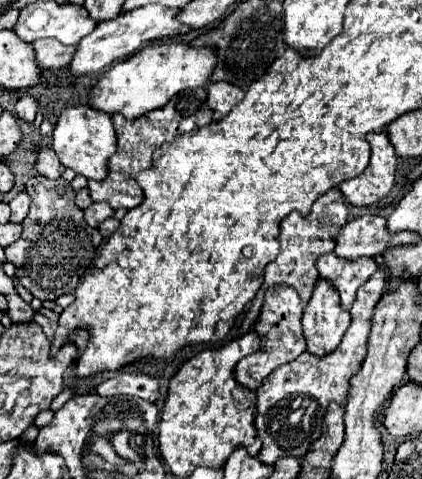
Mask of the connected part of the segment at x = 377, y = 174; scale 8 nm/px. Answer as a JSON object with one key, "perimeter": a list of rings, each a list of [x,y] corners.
{"perimeter":[[[386,131],[368,133],[368,143],[372,147],[372,157],[362,175],[340,183],[340,191],[352,205],[372,205],[384,199],[392,185],[396,173],[396,155]]]}

